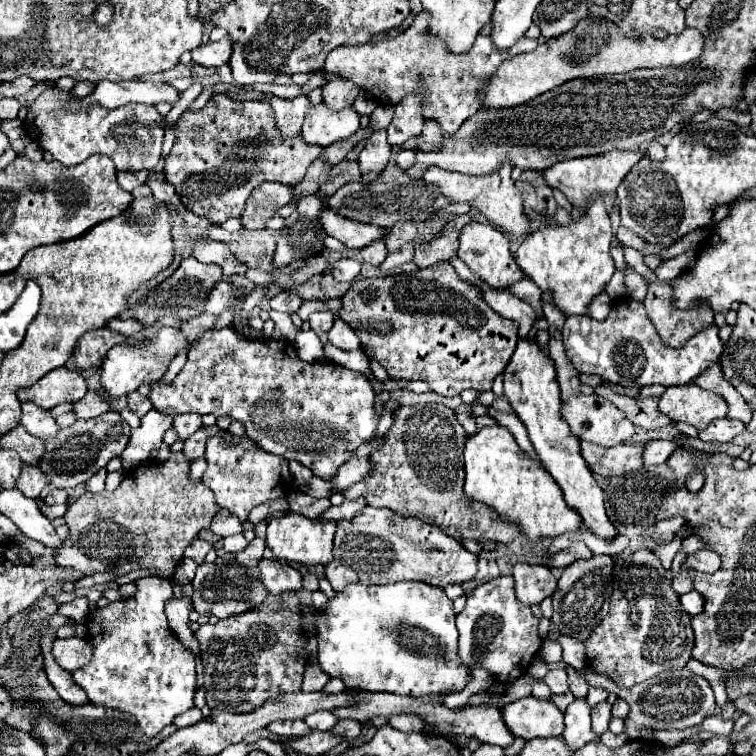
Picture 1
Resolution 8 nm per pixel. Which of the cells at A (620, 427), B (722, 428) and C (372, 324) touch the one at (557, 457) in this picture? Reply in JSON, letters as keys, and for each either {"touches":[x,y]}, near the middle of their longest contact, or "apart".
{"A":{"touches":[566,423]},"B":"apart","C":{"touches":[511,356]}}

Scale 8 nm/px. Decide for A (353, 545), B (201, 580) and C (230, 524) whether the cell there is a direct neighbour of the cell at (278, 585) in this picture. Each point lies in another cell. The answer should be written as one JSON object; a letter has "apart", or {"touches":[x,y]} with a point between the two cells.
{"A":"apart","B":{"touches":[261,577]},"C":"apart"}

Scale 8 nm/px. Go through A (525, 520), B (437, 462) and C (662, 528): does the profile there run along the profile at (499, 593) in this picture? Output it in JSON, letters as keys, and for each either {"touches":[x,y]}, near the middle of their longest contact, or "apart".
{"A":"apart","B":"apart","C":"apart"}

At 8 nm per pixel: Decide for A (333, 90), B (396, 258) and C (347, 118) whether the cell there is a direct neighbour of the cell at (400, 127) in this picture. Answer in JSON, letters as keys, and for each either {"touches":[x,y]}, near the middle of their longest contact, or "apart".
{"A":"apart","B":"apart","C":"apart"}

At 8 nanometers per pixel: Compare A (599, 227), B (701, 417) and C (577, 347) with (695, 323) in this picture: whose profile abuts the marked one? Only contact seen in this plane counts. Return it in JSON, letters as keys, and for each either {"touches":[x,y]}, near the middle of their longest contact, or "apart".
{"A":{"touches":[646,291]},"B":"apart","C":{"touches":[661,339]}}

